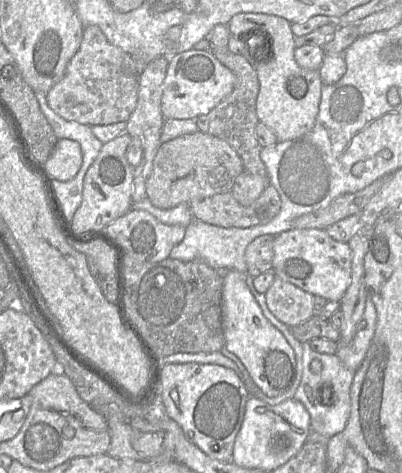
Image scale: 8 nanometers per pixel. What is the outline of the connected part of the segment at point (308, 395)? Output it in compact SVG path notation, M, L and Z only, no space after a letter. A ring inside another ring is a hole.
M308 342L302 343L303 372L294 399L301 402L310 415L310 430L325 438L342 432L350 416L350 389L354 373L343 365L335 354L322 354L311 349ZM332 387L337 395L335 403L325 401L325 388Z

